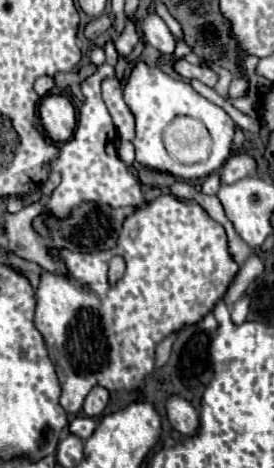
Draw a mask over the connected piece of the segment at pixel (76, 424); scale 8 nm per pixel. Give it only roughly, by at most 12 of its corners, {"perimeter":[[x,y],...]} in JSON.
{"perimeter":[[75,418],[69,432],[87,440],[95,432],[97,422],[91,418]]}

